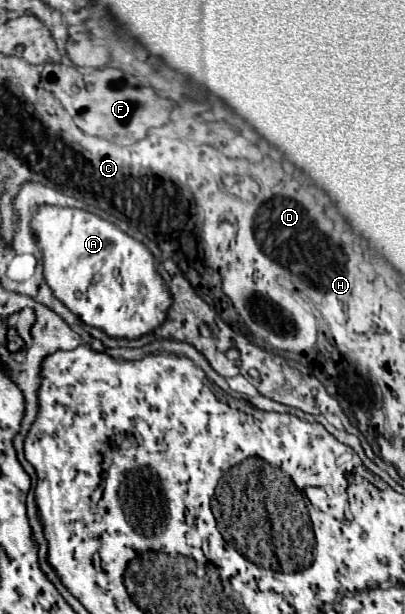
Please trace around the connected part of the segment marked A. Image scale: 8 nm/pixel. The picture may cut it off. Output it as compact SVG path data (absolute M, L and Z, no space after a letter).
M41 205L31 215L31 233L37 237L37 245L43 253L43 279L47 281L53 295L85 325L99 327L109 337L137 339L165 321L171 295L155 269L153 255L141 241L129 237L111 221L75 207Z

